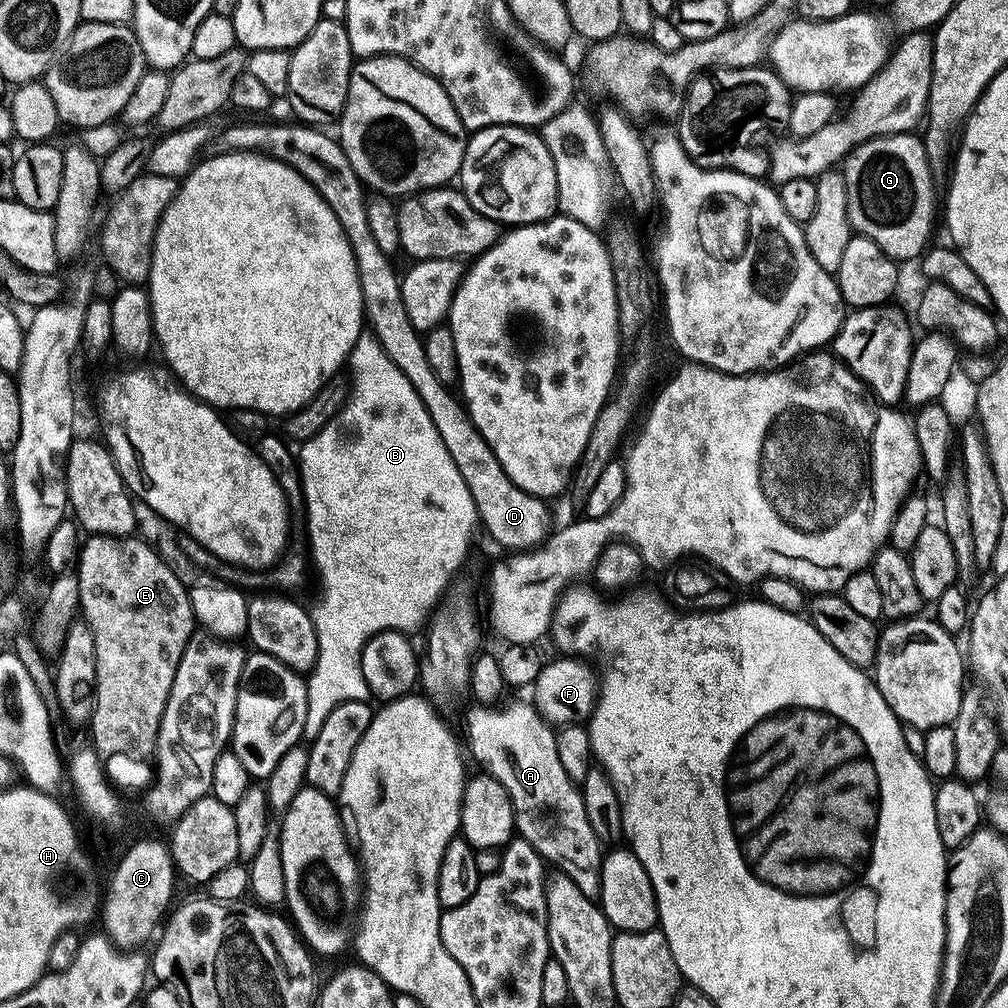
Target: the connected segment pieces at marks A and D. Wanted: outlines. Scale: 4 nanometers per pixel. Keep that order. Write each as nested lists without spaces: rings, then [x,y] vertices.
[[[516,700],[513,704],[504,704],[501,708],[492,708],[496,706],[476,706],[480,708],[472,708],[468,712],[468,744],[466,740],[466,748],[472,756],[481,764],[483,771],[487,775],[493,776],[498,782],[502,782],[502,786],[506,790],[506,794],[510,794],[510,802],[512,803],[512,809],[516,815],[516,826],[515,831],[526,842],[530,842],[530,846],[534,846],[534,850],[546,861],[549,865],[552,864],[556,867],[557,873],[566,875],[578,886],[578,890],[582,891],[586,897],[595,899],[600,893],[601,884],[601,866],[600,862],[602,859],[602,842],[594,834],[594,829],[591,828],[590,822],[586,818],[586,806],[582,802],[582,794],[578,787],[577,781],[570,778],[570,774],[566,774],[566,770],[562,767],[562,762],[558,758],[558,746],[556,745],[556,732],[554,731],[553,725],[549,724],[547,720],[543,720],[540,713],[536,711],[535,707],[531,703]]]
[[[303,122],[291,123],[232,124],[209,139],[207,155],[258,152],[298,170],[298,174],[302,174],[306,182],[314,185],[321,198],[330,206],[330,210],[334,210],[338,222],[342,222],[342,230],[350,242],[350,250],[354,250],[367,327],[390,358],[390,362],[394,362],[394,366],[398,366],[398,370],[406,374],[410,386],[418,390],[418,398],[422,398],[422,406],[426,406],[426,414],[430,414],[434,430],[438,430],[446,451],[450,458],[454,458],[454,466],[458,466],[458,474],[462,474],[462,482],[466,482],[470,498],[474,498],[476,514],[483,531],[485,528],[492,535],[494,543],[508,548],[504,550],[531,550],[540,547],[554,528],[552,516],[544,505],[547,503],[541,497],[532,496],[526,490],[514,486],[514,482],[510,482],[506,470],[502,470],[498,458],[494,458],[494,450],[490,450],[486,440],[472,425],[467,409],[457,397],[456,400],[452,397],[453,389],[441,382],[434,370],[430,370],[421,333],[417,325],[412,324],[410,318],[406,318],[406,308],[402,306],[398,271],[392,265],[393,261],[386,254],[382,254],[378,242],[374,242],[374,234],[370,234],[366,189],[360,183],[358,174],[354,174],[339,139],[335,135],[327,136],[324,133],[327,131],[319,127]]]

